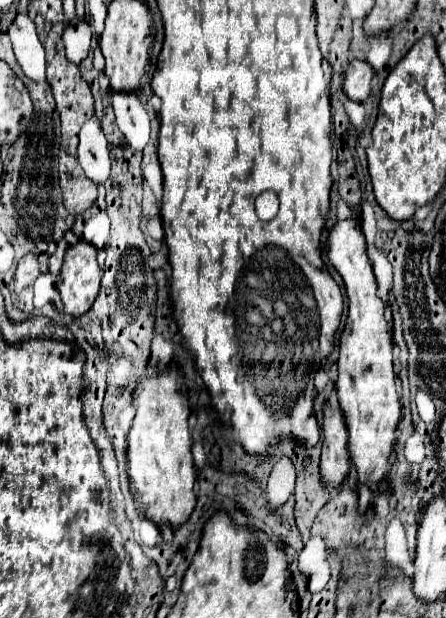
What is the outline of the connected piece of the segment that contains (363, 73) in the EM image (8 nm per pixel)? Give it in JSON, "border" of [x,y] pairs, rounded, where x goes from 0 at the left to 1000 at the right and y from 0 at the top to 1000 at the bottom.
{"border":[[[785,97],[785,107],[771,113],[771,149],[794,165],[816,165],[830,155],[830,129],[834,129],[834,110],[825,100],[812,97]]]}

